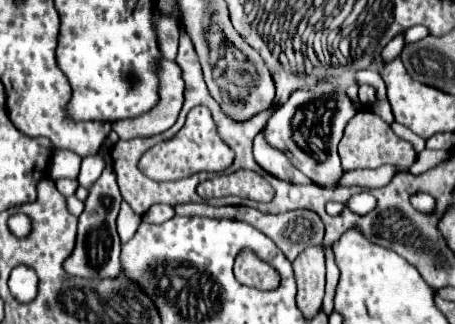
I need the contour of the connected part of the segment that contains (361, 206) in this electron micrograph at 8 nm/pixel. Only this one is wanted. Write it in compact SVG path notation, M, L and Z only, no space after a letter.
M362 192L352 196L346 206L358 215L365 215L376 207L377 201L368 192Z

